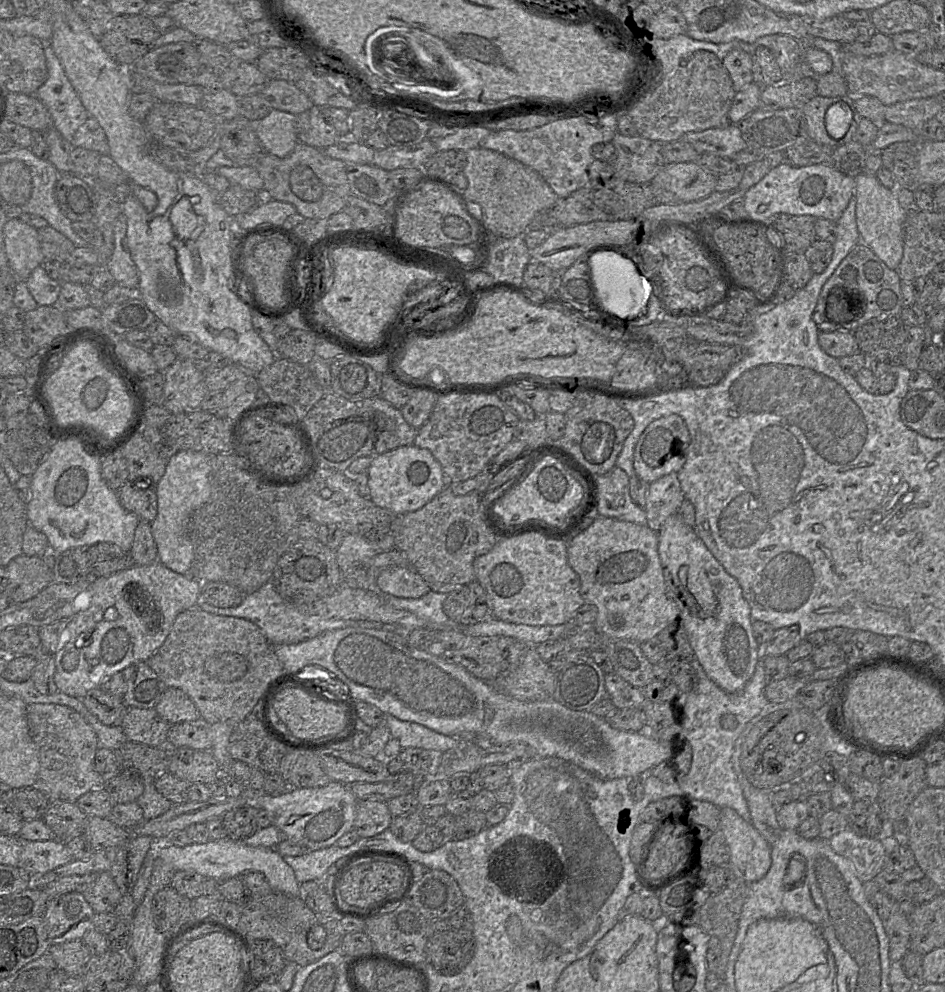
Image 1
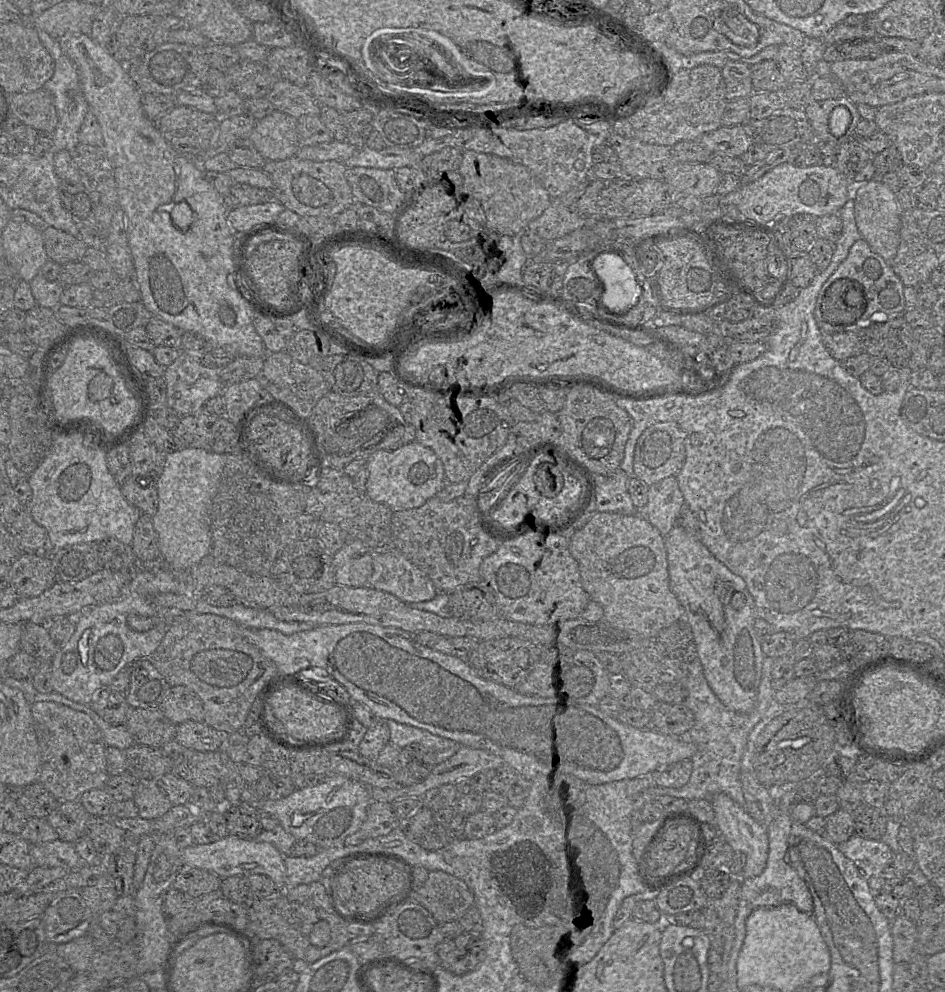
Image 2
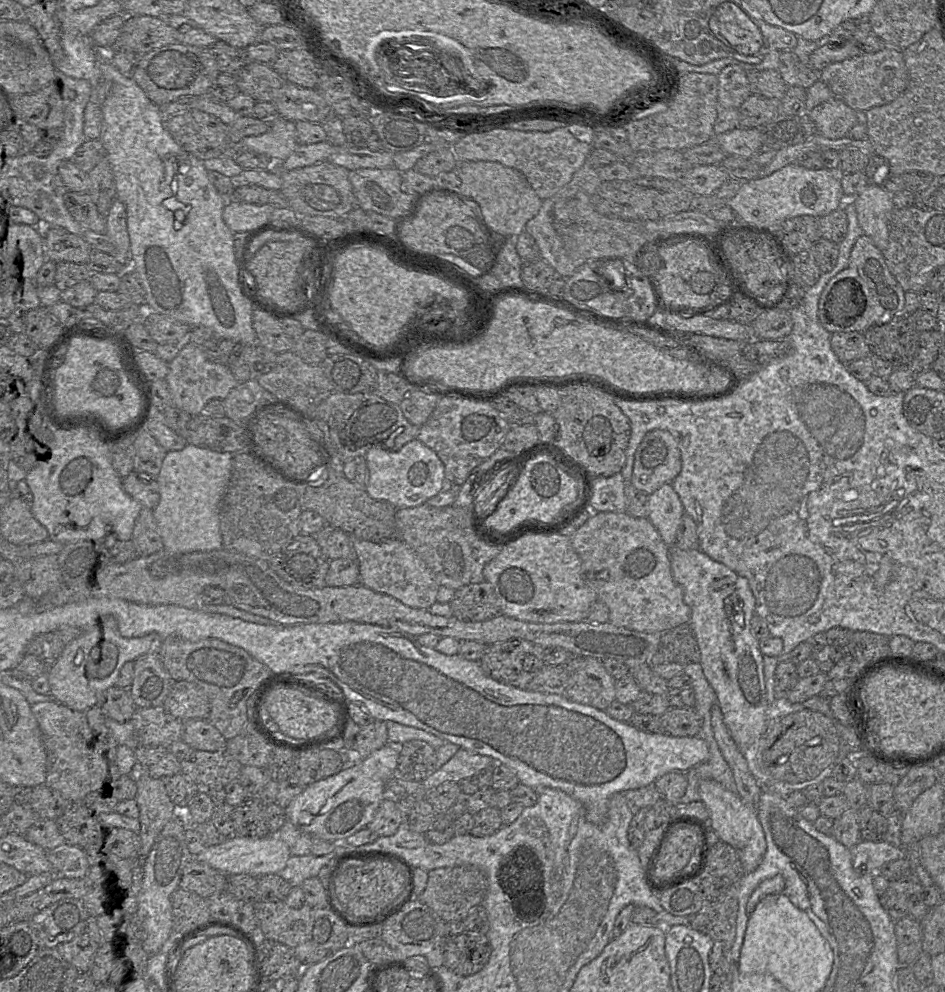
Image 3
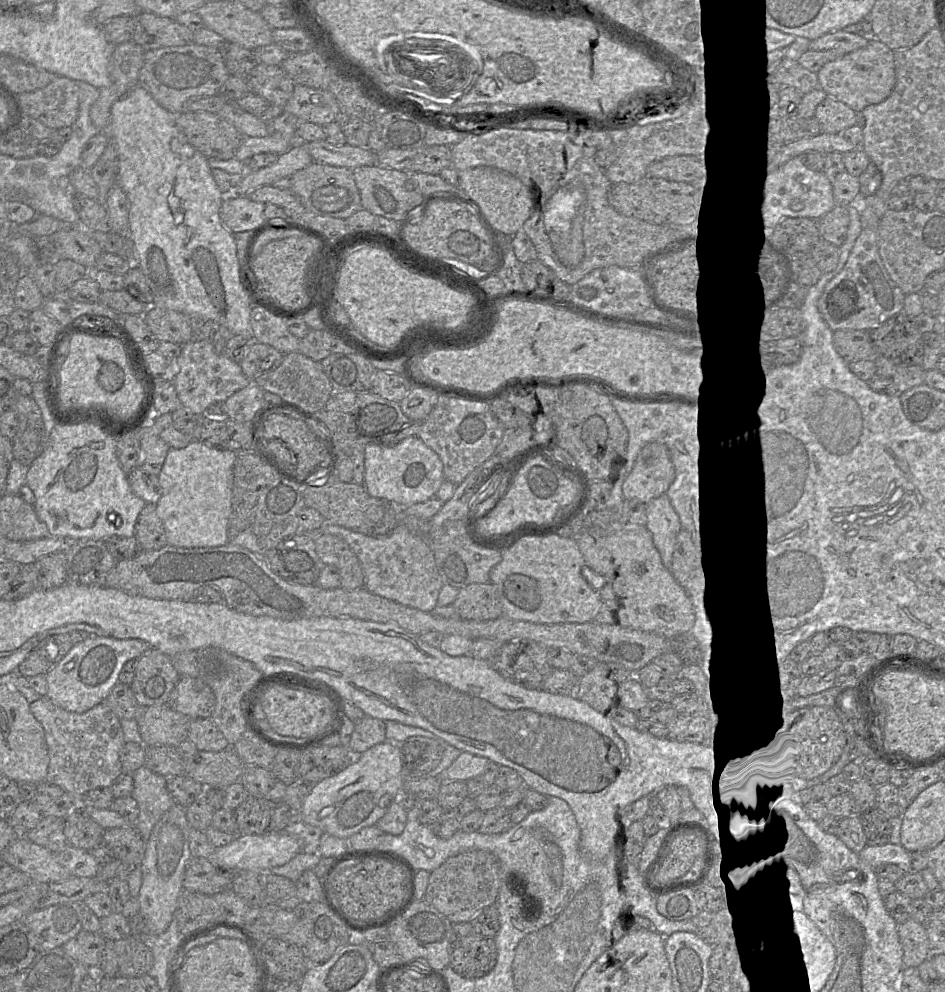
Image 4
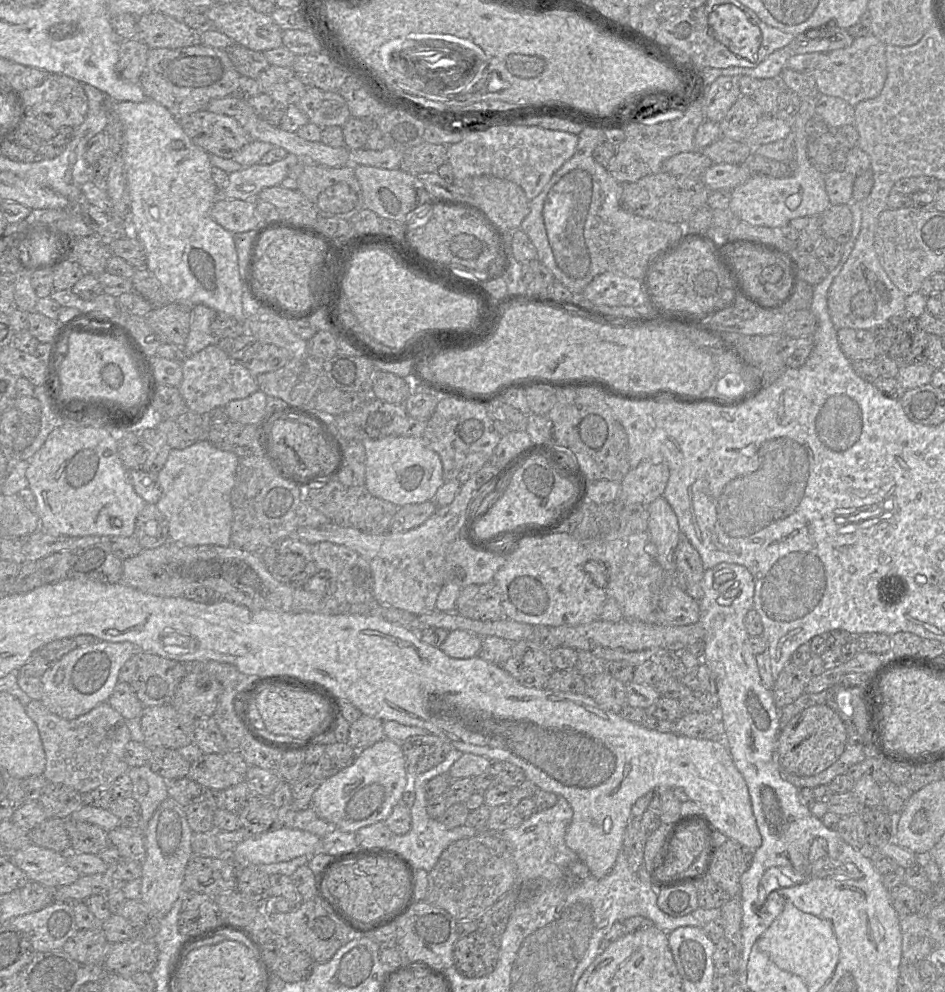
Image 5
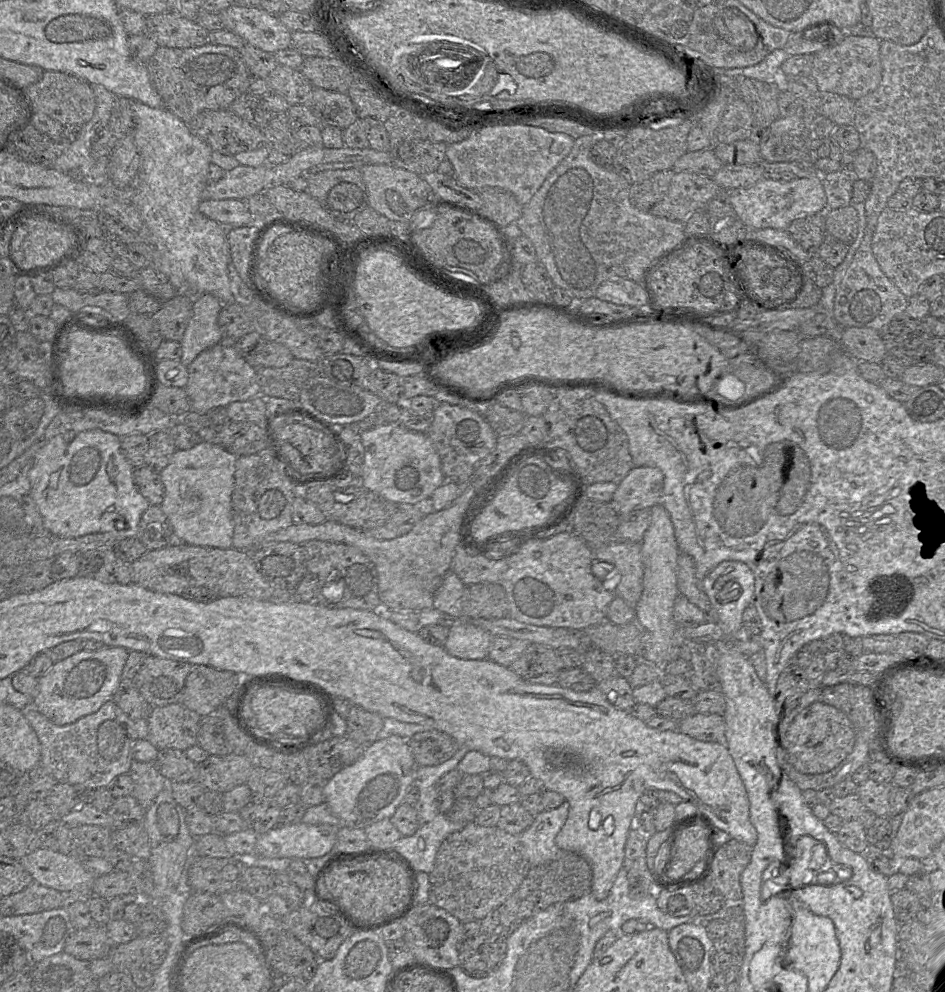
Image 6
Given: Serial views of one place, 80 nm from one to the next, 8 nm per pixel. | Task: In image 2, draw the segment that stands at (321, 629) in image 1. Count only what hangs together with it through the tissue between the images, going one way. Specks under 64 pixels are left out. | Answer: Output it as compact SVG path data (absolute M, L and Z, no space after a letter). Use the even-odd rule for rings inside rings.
M200 599L195 611L201 614L225 617L245 627L277 630L286 635L311 630L315 626L320 626L309 622L280 620L267 610L247 607L237 602L231 606L214 606Z

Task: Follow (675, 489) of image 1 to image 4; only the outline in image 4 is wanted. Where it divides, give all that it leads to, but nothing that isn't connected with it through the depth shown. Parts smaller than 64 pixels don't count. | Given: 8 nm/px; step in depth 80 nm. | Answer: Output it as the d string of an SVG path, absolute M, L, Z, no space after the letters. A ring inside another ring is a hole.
M666 494L647 504L646 528L652 535L662 563L670 570L680 519Z

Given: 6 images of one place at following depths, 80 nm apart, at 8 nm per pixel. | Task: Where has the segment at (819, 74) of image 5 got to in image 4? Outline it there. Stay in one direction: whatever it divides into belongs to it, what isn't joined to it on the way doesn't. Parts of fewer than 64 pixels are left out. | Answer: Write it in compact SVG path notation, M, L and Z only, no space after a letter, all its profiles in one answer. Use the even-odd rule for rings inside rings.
M869 38L866 46L826 63L817 75L819 87L828 96L861 113L867 106L879 104L891 95L896 82L894 51L879 40Z

